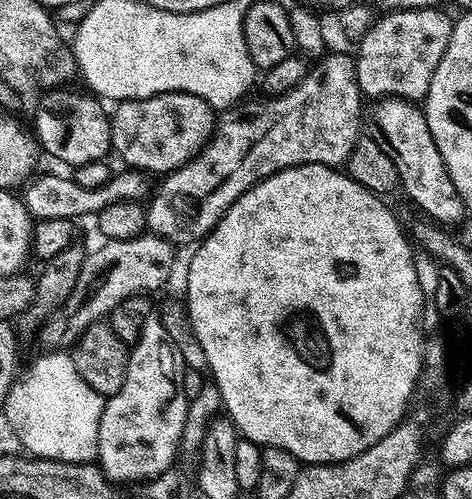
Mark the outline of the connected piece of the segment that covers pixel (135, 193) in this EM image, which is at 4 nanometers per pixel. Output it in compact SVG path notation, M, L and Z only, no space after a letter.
M138 170L123 171L125 172L116 171L104 184L92 188L77 186L77 182L70 175L42 176L39 174L22 189L21 199L28 214L35 220L65 218L75 222L78 221L78 216L94 217L101 210L105 210L105 206L113 206L113 202L121 202L122 200L142 201L148 195L148 177L144 173Z

